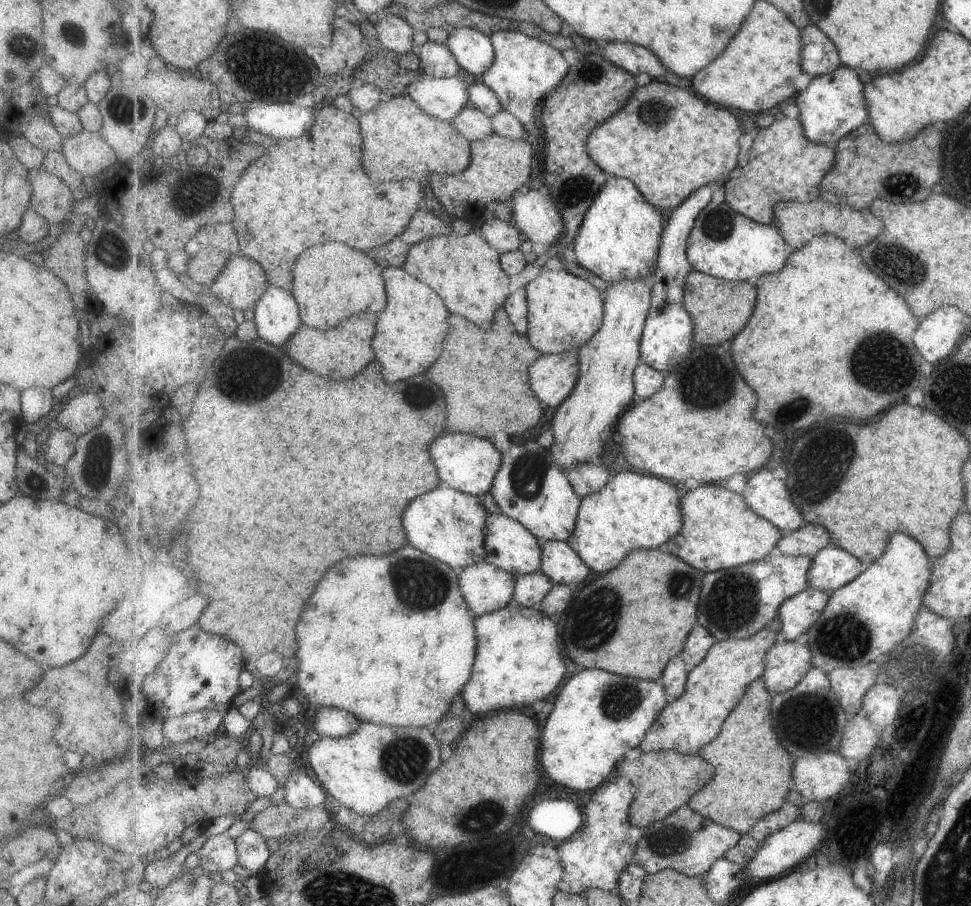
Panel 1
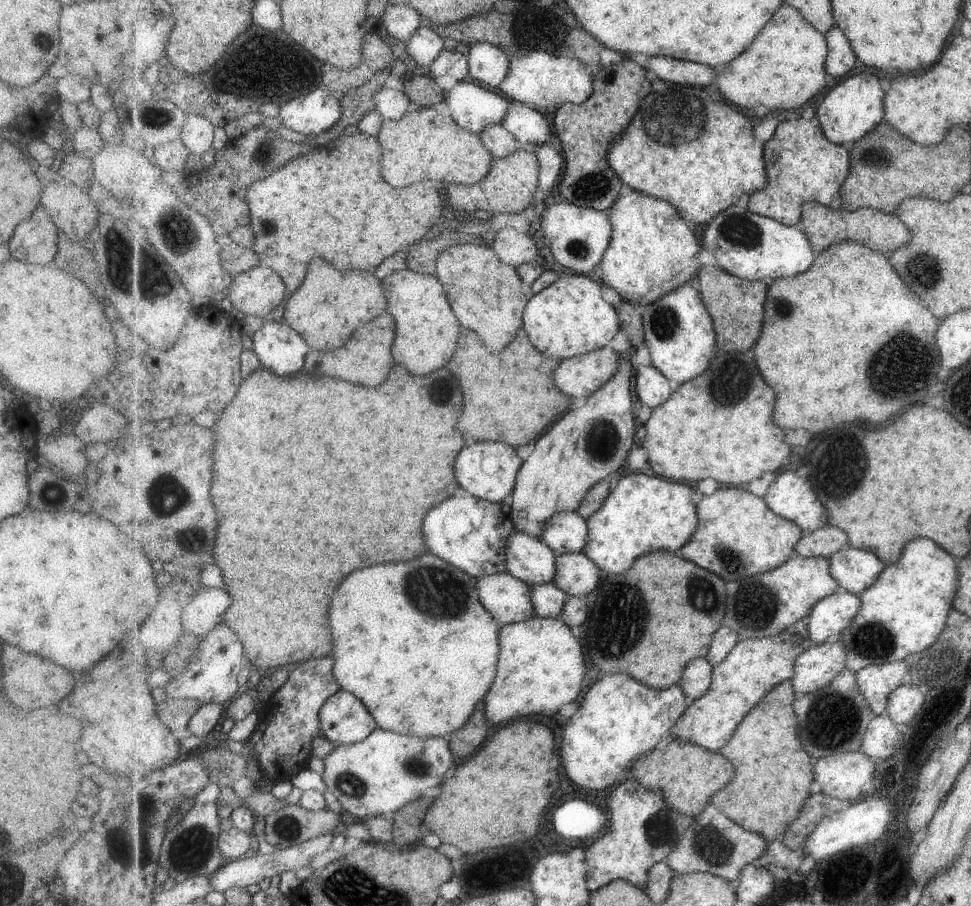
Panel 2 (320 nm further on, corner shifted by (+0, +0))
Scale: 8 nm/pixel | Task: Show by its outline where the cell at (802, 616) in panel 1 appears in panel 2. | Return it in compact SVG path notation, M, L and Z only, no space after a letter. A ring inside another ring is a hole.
M845 590L820 600L808 616L811 640L818 645L839 638L861 610L860 596Z

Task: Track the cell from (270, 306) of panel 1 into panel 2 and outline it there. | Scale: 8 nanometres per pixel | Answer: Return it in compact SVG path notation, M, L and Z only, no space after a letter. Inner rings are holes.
M265 320L253 336L254 351L263 366L274 370L279 376L289 376L306 366L310 344L285 320Z

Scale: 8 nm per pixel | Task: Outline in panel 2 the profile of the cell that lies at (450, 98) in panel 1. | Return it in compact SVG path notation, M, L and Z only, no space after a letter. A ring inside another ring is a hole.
M454 81L447 87L445 100L449 114L468 131L481 134L489 125L505 120L512 104L499 92L477 86L473 82Z

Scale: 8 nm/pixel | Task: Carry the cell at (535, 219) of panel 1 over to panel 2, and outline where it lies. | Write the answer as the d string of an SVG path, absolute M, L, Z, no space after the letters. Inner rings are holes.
M567 200L550 201L542 213L542 229L546 242L557 262L581 275L587 275L600 264L610 247L614 226L610 210L598 211Z

